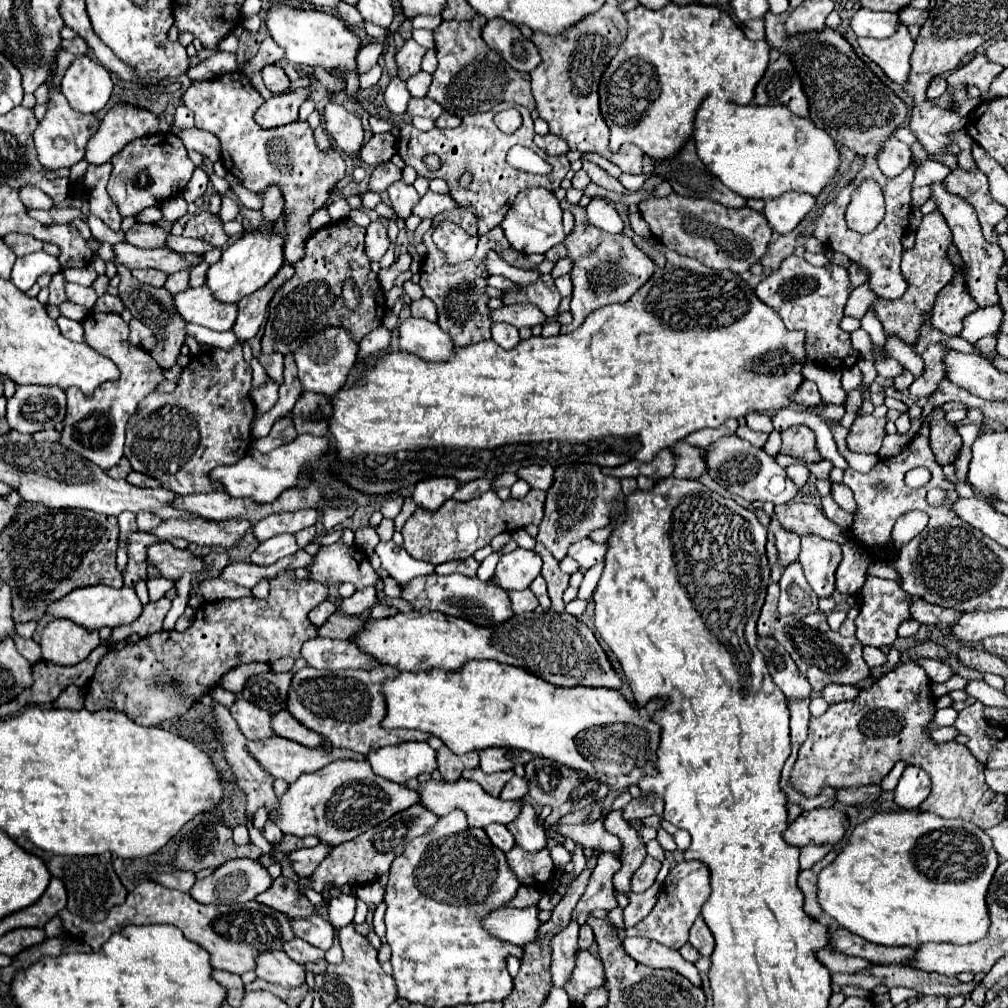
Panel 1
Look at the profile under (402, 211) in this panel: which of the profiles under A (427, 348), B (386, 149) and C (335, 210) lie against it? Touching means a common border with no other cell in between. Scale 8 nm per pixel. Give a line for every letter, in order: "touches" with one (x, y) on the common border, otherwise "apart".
A: apart
B: apart
C: apart

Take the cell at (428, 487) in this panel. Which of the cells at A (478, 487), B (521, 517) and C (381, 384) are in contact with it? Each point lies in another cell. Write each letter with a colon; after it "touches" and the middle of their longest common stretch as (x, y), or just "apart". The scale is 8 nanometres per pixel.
A: touches (455, 491)
B: touches (437, 508)
C: touches (440, 475)

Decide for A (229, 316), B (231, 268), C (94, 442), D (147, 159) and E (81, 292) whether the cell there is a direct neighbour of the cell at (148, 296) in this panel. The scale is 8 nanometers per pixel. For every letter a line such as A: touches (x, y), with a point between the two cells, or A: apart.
A: touches (176, 311)
B: apart
C: touches (156, 361)
D: apart
E: apart

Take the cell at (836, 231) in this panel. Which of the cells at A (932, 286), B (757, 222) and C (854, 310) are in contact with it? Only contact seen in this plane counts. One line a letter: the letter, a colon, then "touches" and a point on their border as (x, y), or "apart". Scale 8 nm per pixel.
A: touches (903, 277)
B: apart
C: touches (871, 289)

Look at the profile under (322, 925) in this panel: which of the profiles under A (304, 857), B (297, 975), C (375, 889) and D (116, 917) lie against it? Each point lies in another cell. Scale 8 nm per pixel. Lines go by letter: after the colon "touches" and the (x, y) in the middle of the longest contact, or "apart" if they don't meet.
A: apart
B: apart
C: apart
D: touches (293, 928)

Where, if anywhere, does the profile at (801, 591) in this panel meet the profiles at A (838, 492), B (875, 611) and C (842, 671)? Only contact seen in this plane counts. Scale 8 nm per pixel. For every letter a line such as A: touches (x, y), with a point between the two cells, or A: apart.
A: apart
B: apart
C: touches (789, 613)

